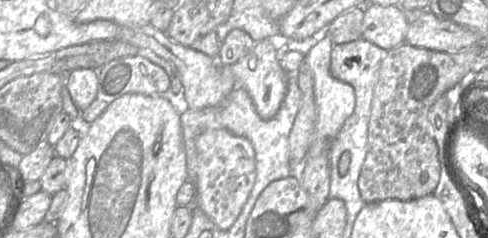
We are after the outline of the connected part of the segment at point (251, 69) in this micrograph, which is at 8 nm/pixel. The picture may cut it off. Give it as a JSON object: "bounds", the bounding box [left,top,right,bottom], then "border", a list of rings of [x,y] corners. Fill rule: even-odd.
{"bounds":[223,39,287,120],"border":[[[264,39],[255,42],[252,50],[242,59],[232,65],[223,65],[225,68],[230,68],[235,77],[237,86],[244,88],[250,95],[258,115],[264,120],[270,120],[278,113],[282,101],[287,92],[287,76],[281,68],[276,55],[276,49],[269,39]]]}

